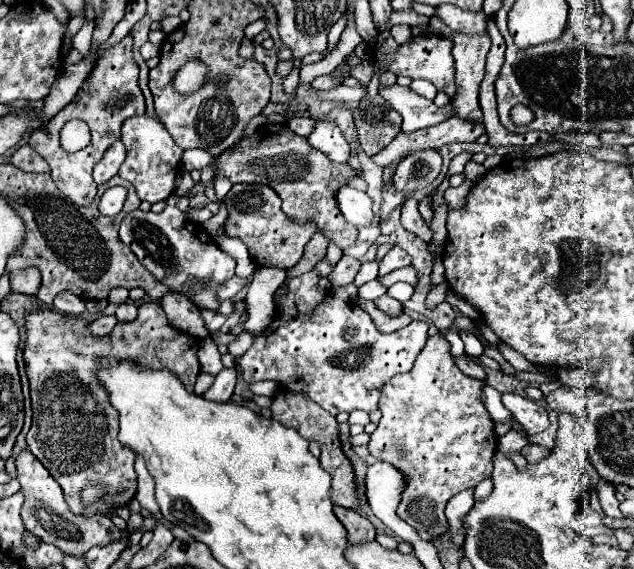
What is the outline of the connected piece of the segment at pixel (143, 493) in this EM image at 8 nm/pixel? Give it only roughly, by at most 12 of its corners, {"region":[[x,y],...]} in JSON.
{"region":[[142,456],[136,458],[136,500],[148,512],[158,512],[154,480]]}

